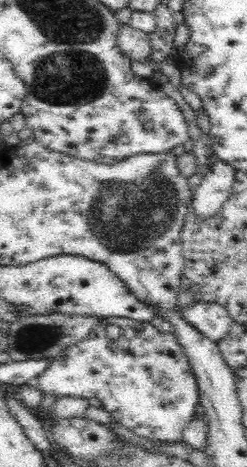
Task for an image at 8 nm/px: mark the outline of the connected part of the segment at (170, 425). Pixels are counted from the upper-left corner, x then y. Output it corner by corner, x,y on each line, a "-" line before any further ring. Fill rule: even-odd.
99,318
87,336
68,346
54,358
51,366
35,380
42,391
54,395
77,398
98,398
102,407
109,412
113,422
123,424
137,436
153,442
182,442
182,432
195,419
195,406
200,402
198,383
183,347
177,339
177,333
163,333
149,322
140,322
131,318
-
117,325
123,334
114,341
105,337
107,326

